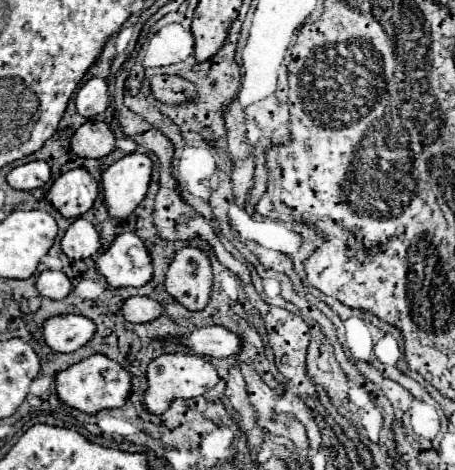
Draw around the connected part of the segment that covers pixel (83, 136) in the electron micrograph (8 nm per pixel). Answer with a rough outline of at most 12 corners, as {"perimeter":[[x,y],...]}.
{"perimeter":[[87,121],[71,137],[79,157],[101,159],[115,149],[103,121]]}

